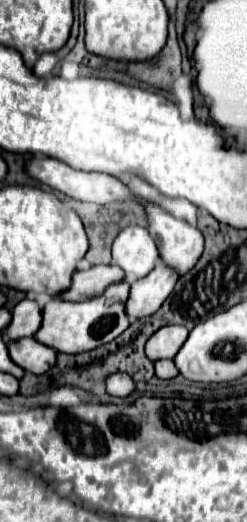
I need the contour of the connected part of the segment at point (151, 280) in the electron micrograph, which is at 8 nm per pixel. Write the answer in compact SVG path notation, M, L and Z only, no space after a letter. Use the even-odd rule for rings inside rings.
M157 263L157 267L147 277L133 281L129 299L125 303L125 313L129 321L153 315L165 303L175 283L177 283L177 273L165 267L163 263Z

